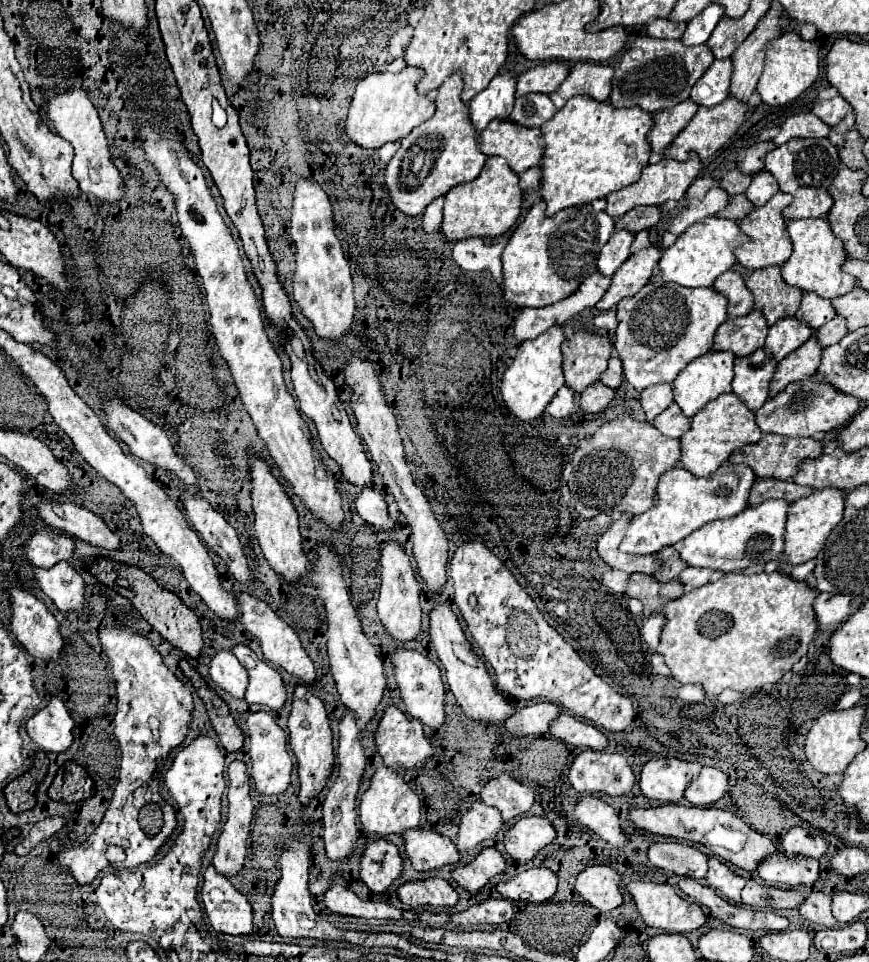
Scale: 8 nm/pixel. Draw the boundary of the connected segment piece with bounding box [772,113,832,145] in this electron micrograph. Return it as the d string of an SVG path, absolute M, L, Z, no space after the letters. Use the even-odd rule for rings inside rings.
M798 113L784 121L782 131L772 141L776 145L782 145L794 137L828 137L830 129L832 127L824 125L824 121L820 121L820 117L814 113Z

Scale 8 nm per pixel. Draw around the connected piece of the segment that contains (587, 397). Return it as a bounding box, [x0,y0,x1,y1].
[580,381,616,413]

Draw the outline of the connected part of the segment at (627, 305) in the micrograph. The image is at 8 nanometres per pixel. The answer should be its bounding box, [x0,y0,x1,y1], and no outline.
[614,283,728,391]

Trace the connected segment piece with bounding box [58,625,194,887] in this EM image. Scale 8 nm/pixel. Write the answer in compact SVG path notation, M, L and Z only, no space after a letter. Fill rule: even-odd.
M102 625L98 629L98 637L102 643L104 653L110 659L110 669L116 681L116 715L114 715L114 737L120 743L122 761L120 761L120 773L114 789L114 797L110 801L108 811L104 813L102 823L92 831L88 841L58 853L60 865L68 867L72 877L80 887L94 881L94 877L110 865L106 859L106 847L118 845L126 851L124 867L132 869L140 863L152 861L152 857L158 853L160 845L168 839L172 829L176 827L174 809L164 803L164 799L158 793L158 783L154 781L154 771L158 763L168 757L170 749L178 747L188 731L190 713L194 709L192 705L192 693L184 687L180 679L164 665L162 655L156 651L152 641L146 633L134 631L132 627L124 625ZM144 803L162 803L164 811L164 825L162 831L154 837L146 837L146 833L138 825L138 811Z

